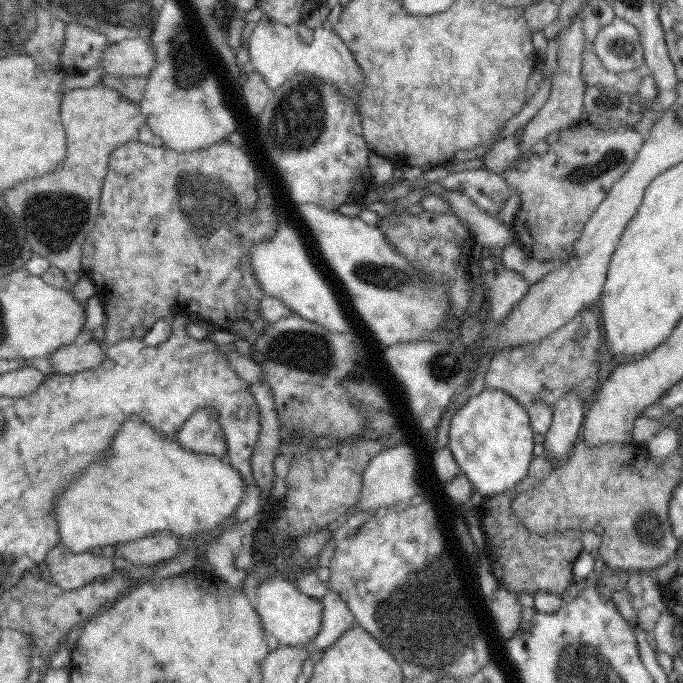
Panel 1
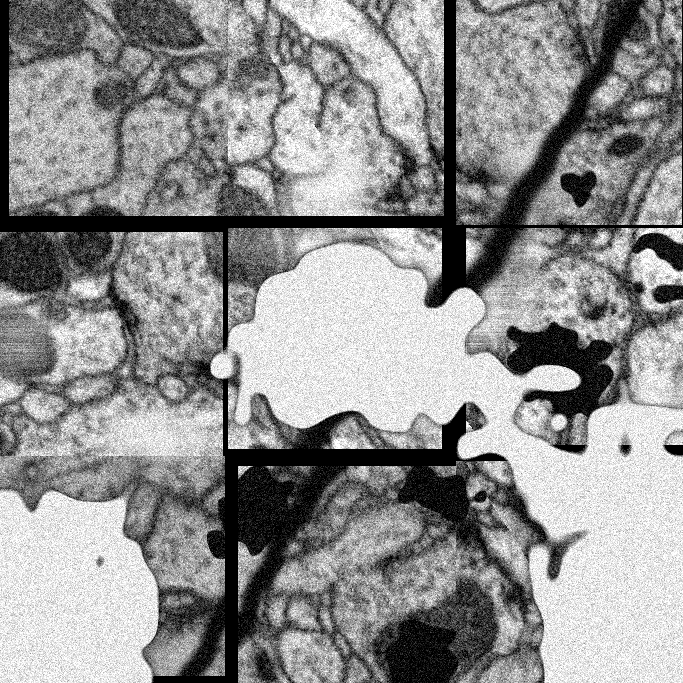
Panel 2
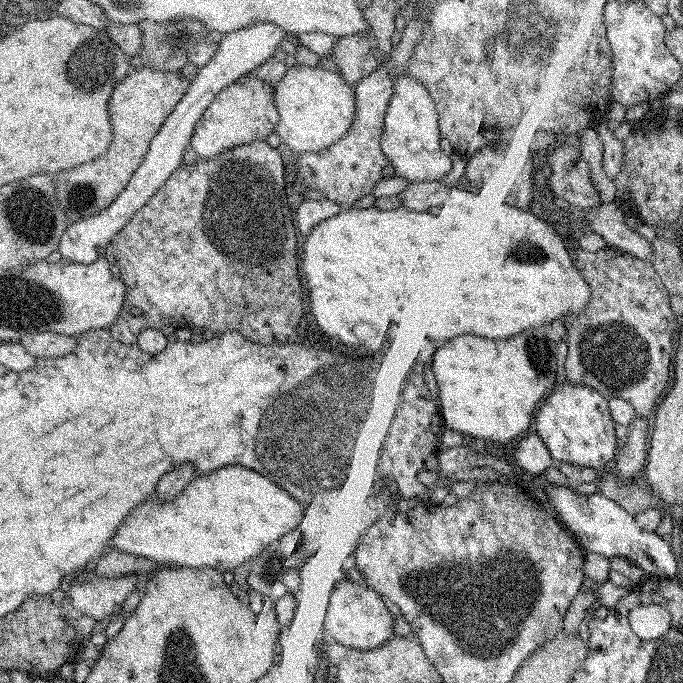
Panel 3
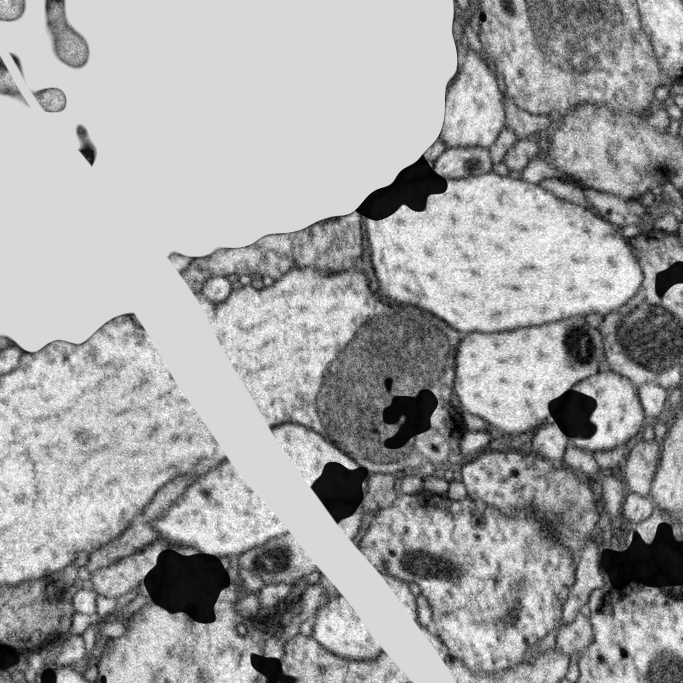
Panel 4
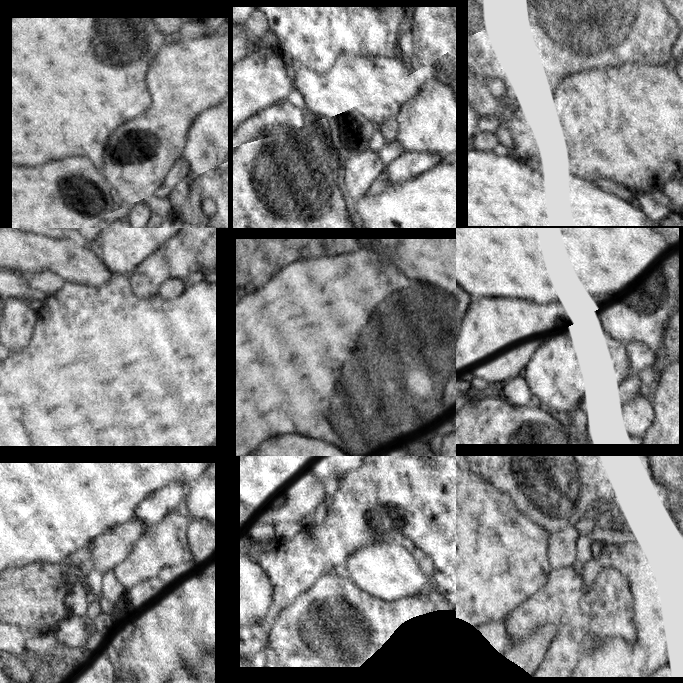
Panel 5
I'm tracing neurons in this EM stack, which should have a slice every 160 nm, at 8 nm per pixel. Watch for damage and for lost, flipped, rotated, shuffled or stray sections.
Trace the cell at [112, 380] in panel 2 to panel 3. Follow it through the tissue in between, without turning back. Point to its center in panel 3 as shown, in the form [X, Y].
[45, 345]

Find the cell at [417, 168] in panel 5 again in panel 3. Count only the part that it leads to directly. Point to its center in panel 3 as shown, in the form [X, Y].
[421, 197]

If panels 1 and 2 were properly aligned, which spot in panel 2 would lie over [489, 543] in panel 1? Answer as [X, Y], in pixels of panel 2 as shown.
[516, 563]

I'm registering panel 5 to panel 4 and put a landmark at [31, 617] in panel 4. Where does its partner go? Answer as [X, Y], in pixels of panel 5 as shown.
[51, 604]

